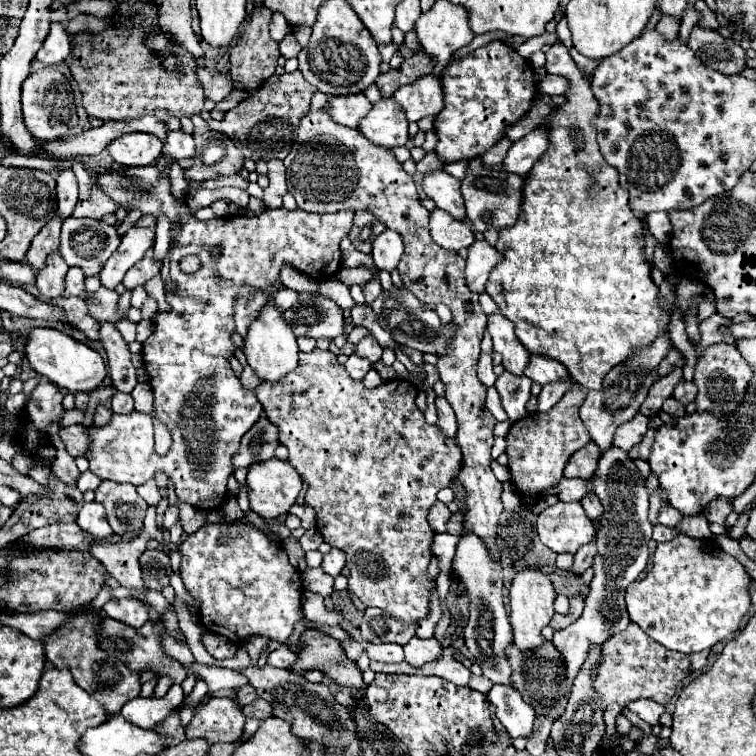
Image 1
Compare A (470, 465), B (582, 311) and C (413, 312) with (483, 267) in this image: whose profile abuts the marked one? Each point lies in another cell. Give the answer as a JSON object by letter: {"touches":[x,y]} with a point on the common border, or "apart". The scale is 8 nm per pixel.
{"A":{"touches":[466,282]},"B":{"touches":[494,266]},"C":"apart"}

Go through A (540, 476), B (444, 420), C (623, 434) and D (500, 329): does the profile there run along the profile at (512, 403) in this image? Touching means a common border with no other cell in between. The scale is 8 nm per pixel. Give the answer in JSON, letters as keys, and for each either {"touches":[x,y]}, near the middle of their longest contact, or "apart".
{"A":{"touches":[519,419]},"B":"apart","C":"apart","D":{"touches":[513,372]}}

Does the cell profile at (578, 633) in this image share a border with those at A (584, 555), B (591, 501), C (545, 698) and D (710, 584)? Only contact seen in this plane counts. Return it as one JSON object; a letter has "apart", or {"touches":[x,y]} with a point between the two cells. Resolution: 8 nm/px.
{"A":{"touches":[596,549]},"B":{"touches":[600,501]},"C":{"touches":[563,663]},"D":{"touches":[625,601]}}

